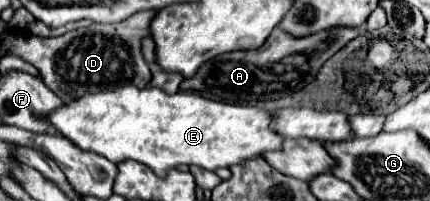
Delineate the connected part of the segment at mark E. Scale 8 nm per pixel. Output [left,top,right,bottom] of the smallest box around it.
[47,86,283,176]

